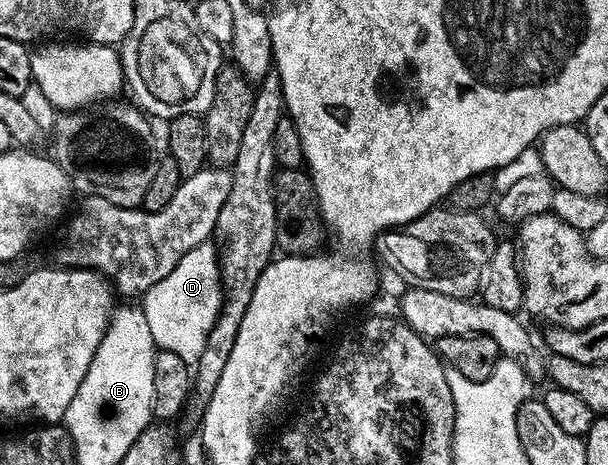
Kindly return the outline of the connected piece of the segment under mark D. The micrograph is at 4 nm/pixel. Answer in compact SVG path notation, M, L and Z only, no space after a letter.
M212 241L199 244L143 295L143 309L158 350L175 352L179 360L196 364L221 311L221 259Z

